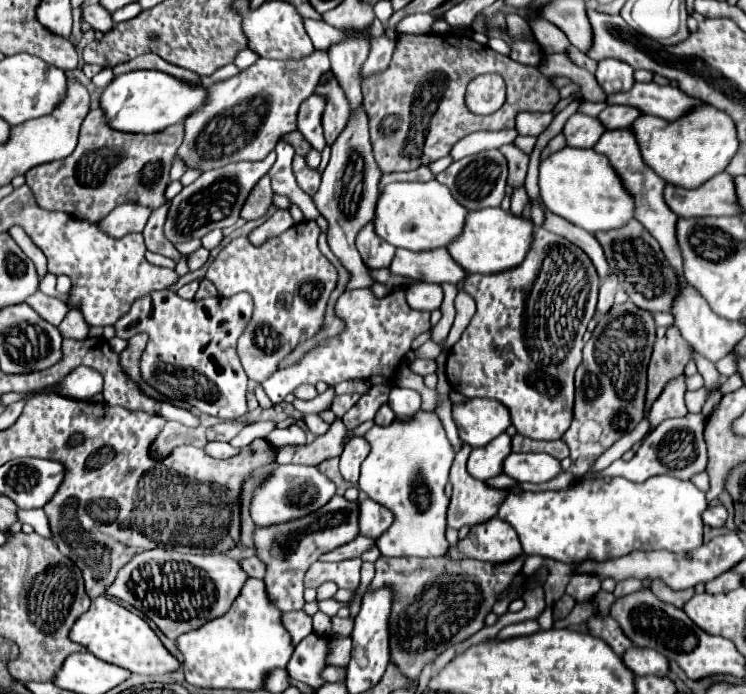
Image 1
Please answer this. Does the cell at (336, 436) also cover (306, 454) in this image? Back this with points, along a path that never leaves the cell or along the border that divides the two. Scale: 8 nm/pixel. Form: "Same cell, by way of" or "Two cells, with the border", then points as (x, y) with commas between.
Same cell, by way of (322, 442)

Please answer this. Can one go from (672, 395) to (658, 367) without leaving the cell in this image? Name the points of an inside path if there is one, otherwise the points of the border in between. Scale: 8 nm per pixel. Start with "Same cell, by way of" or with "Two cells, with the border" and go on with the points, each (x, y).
Two cells, with the border (647, 414), (650, 412), (652, 405), (657, 401), (657, 398), (663, 393), (665, 386), (671, 380), (684, 375)

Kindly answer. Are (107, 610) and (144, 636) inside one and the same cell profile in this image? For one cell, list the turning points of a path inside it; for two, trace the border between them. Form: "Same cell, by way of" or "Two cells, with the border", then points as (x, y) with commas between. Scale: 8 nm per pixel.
Same cell, by way of (123, 627)

